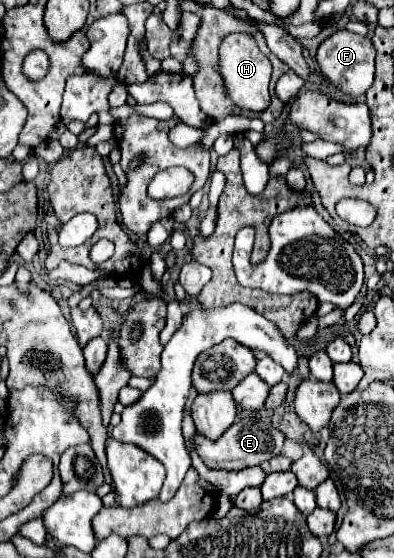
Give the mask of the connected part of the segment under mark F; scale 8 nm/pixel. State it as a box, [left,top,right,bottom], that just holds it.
[317,29,375,97]

